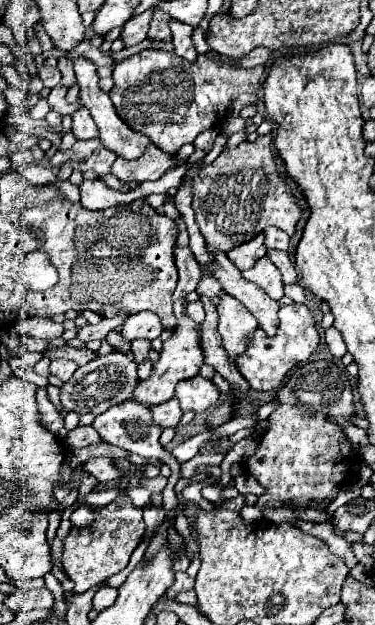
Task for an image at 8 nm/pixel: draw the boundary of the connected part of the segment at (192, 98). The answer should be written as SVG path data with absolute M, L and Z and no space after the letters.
M145 49L113 67L115 87L109 95L117 115L133 131L147 135L159 149L177 153L181 145L193 143L201 131L217 125L221 117L227 117L233 99L241 93L257 93L263 77L265 67L231 67L209 55L199 55L197 61L189 63L171 51Z

